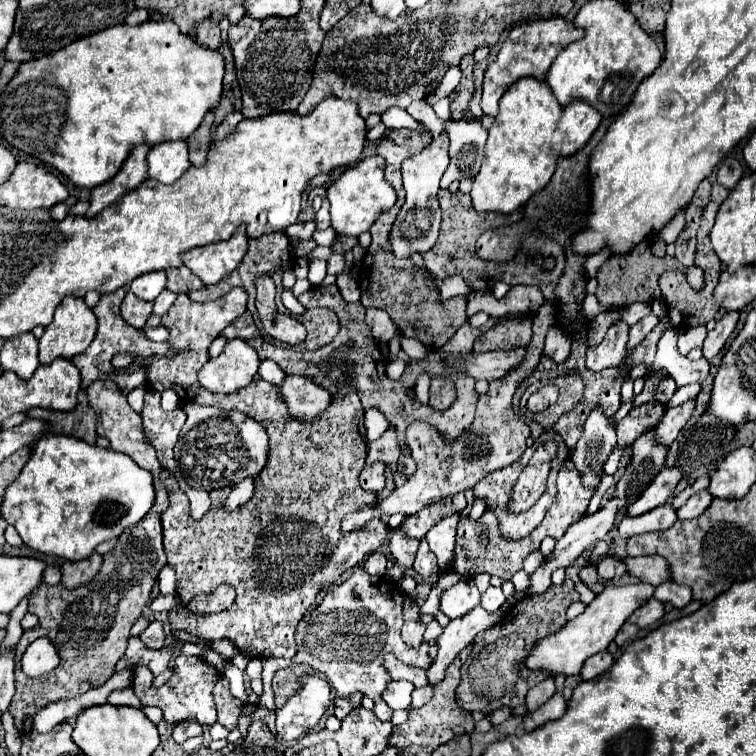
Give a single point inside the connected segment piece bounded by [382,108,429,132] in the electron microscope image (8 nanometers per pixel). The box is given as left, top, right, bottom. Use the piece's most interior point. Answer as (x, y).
(395, 117)

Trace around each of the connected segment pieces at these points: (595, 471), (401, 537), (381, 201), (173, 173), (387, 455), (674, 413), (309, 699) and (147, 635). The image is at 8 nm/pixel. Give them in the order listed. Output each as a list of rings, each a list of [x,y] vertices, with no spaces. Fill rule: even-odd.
[[[592,408],[586,416],[580,440],[574,446],[572,456],[570,456],[582,476],[582,482],[588,488],[598,486],[598,482],[604,476],[602,464],[606,462],[606,454],[608,454],[608,442],[606,442],[608,436],[612,438],[612,450],[614,450],[616,448],[616,430],[612,426],[612,416],[606,416],[602,408]]]
[[[396,528],[390,536],[390,554],[394,558],[396,564],[400,564],[402,568],[412,568],[414,564],[414,556],[418,550],[418,540],[410,540],[402,528]]]
[[[368,156],[358,160],[354,166],[348,166],[328,188],[326,198],[330,202],[332,228],[338,234],[358,238],[362,232],[368,232],[370,226],[378,220],[384,210],[390,210],[396,202],[394,188],[384,178],[384,158]]]
[[[168,140],[152,146],[148,152],[148,176],[162,184],[176,182],[188,166],[188,146],[184,140]]]
[[[388,428],[378,440],[368,444],[366,464],[374,464],[374,462],[396,464],[398,456],[400,456],[400,446],[398,446],[396,432],[394,432],[394,428]]]
[[[690,398],[690,400],[682,402],[680,406],[668,408],[666,414],[664,414],[664,418],[660,420],[660,424],[658,424],[658,428],[656,428],[658,442],[670,446],[670,444],[676,440],[678,432],[686,426],[686,422],[688,422],[688,418],[692,416],[694,408],[696,408],[696,398]]]
[[[316,674],[304,676],[304,688],[296,692],[280,710],[276,710],[278,738],[284,742],[308,734],[322,718],[330,704],[330,686]]]
[[[154,620],[150,622],[150,626],[142,632],[140,640],[150,648],[150,650],[160,650],[166,642],[166,636],[164,636],[164,630],[162,630],[162,622],[160,620]]]

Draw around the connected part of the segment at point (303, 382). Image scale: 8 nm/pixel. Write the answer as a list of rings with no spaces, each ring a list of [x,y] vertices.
[[[286,376],[278,386],[282,402],[286,402],[290,416],[298,420],[314,420],[330,404],[330,392],[304,376]]]

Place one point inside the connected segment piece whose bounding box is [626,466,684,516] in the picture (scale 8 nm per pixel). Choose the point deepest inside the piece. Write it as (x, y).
(662, 486)

